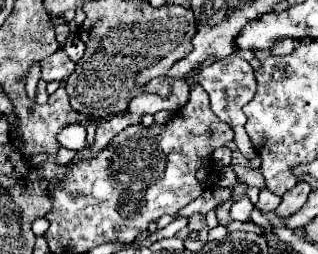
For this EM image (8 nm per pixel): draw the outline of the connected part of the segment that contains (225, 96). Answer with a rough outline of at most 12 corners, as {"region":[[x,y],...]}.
{"region":[[230,55],[196,75],[230,127],[256,93],[254,69]]}

